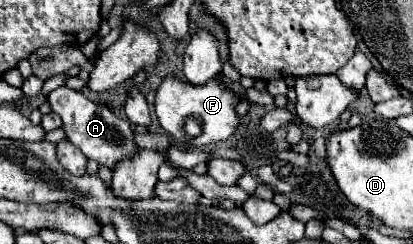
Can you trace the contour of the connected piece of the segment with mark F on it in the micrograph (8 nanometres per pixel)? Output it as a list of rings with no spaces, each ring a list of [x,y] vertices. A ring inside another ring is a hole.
[[[216,74],[206,84],[200,84],[200,86],[194,86],[186,80],[168,76],[162,80],[162,84],[156,90],[154,112],[156,112],[160,126],[172,136],[172,140],[176,144],[180,144],[180,146],[188,144],[190,148],[202,148],[202,146],[208,146],[214,142],[228,140],[236,132],[236,128],[240,126],[240,118],[236,112],[238,102],[240,102],[240,98],[232,90],[228,90],[228,84],[224,82],[222,74]],[[188,118],[192,118],[200,126],[202,132],[198,136],[186,138],[184,126],[186,126]]]

